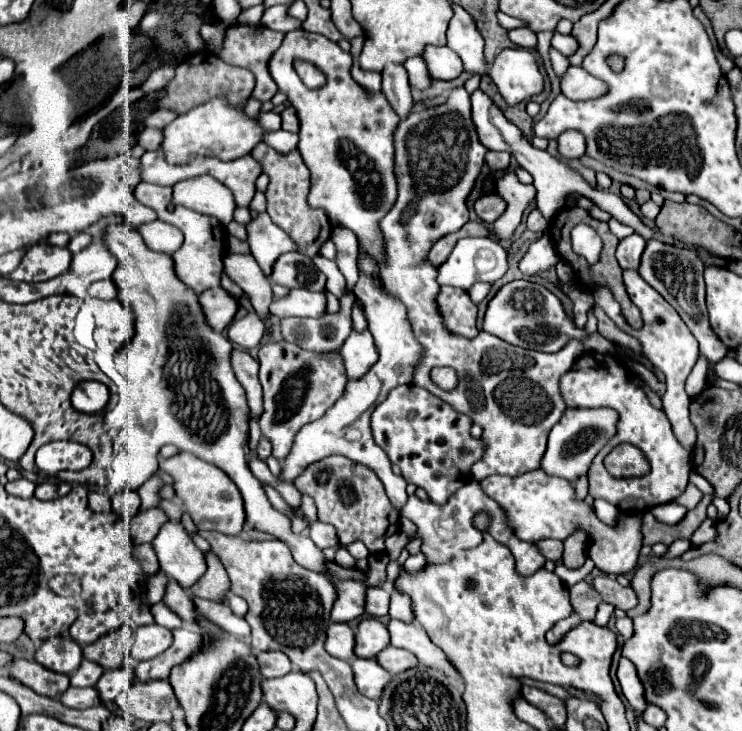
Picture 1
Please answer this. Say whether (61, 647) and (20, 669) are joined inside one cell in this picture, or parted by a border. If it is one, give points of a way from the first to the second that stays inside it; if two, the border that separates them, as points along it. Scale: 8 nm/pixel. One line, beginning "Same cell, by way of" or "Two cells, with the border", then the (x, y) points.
Two cells, with the border (32, 658), (33, 661), (41, 664), (49, 671), (69, 677)

